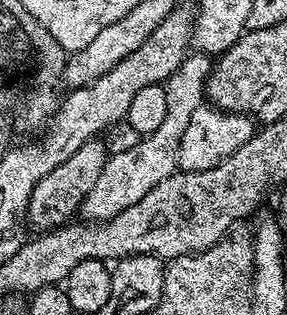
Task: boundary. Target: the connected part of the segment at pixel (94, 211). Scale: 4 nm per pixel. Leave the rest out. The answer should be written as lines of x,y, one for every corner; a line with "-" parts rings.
190,54
182,61
178,69
164,81
166,90
166,113
164,114
164,122
160,122
160,130
149,133
148,138
142,138
135,148
126,148
123,152
118,152
107,159
104,170
100,174
100,178
96,178
96,186
88,193
86,200
81,206
81,211
87,219
98,222
111,220
116,214
120,214
128,206
132,206
136,202
140,202
140,198
144,198
144,194
148,194
148,190
152,190
154,184
159,184
164,178
173,176
176,171
176,153
178,143
184,134
184,130
188,130
188,122
192,118
192,114
196,114
196,110
203,107
204,93
208,81
211,79
210,64
212,68
212,60
206,54

